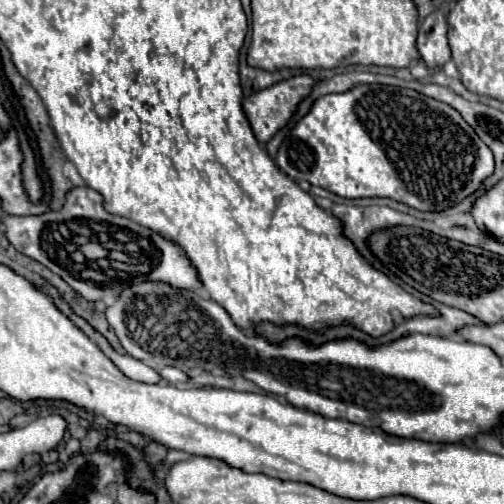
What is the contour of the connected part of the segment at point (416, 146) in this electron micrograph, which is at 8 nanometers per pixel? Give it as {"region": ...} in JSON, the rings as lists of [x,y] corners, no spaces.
{"region":[[[358,85],[346,93],[338,93],[338,95],[324,95],[322,99],[318,99],[312,107],[312,111],[300,119],[300,123],[292,129],[292,133],[284,139],[282,147],[278,149],[278,157],[276,157],[276,165],[280,167],[282,173],[286,173],[290,179],[294,181],[308,181],[312,185],[318,185],[326,191],[332,191],[340,197],[346,199],[358,199],[358,197],[390,197],[394,201],[406,203],[418,211],[446,211],[454,205],[458,205],[460,201],[464,201],[468,195],[476,193],[480,189],[480,185],[484,183],[484,179],[488,179],[494,173],[494,155],[490,151],[490,147],[476,135],[476,131],[462,119],[462,115],[442,103],[436,101],[432,97],[426,97],[418,91],[412,89],[400,89],[400,87],[390,87],[390,85]]]}

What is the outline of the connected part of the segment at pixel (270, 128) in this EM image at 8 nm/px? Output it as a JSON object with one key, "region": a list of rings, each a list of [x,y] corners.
{"region":[[[296,75],[292,79],[276,83],[276,85],[268,87],[268,89],[262,89],[262,91],[250,95],[248,99],[244,99],[242,109],[244,109],[244,113],[246,113],[248,121],[250,121],[250,127],[252,127],[254,135],[256,135],[256,139],[260,143],[268,143],[274,137],[274,133],[278,133],[282,127],[286,127],[286,123],[290,121],[290,117],[296,113],[298,103],[304,97],[310,95],[310,91],[312,91],[312,87],[316,83],[318,83],[318,79],[314,79],[310,75]]]}

